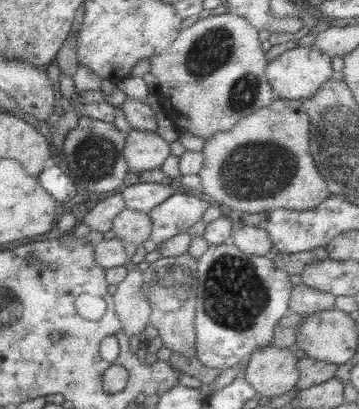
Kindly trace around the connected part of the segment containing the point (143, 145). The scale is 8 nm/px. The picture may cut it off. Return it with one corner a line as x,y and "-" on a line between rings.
130,129
124,135
121,153
126,163
127,172
156,169
156,166
160,166
164,159
170,155
169,144
155,132

